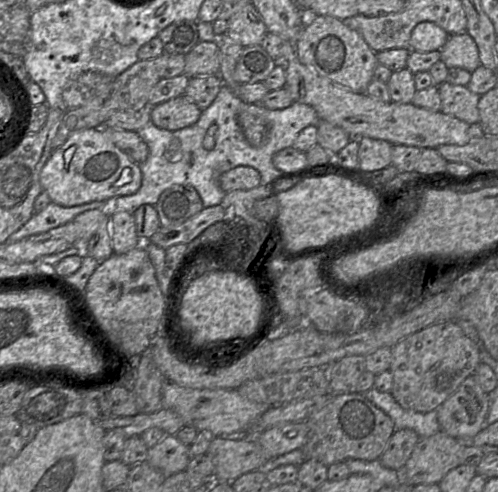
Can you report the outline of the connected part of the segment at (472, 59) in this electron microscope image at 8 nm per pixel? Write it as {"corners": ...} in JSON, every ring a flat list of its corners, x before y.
{"corners":[[468,33,450,35,440,51,440,60,450,68,473,72,480,65,476,42]]}

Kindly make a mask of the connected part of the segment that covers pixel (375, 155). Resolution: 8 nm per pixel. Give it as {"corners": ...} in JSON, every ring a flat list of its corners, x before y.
{"corners":[[362,137,359,143,359,169,361,172,373,172,392,163,393,145,387,141]]}

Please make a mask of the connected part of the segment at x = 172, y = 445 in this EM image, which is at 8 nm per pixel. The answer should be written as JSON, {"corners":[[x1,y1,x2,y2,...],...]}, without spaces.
{"corners":[[167,435,148,449,146,460,156,469,167,475,187,468,190,461,189,446,184,445,176,435]]}

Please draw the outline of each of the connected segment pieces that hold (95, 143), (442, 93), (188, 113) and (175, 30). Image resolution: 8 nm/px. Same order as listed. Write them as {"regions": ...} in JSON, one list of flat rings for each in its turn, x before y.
{"regions":[[[104,128,82,129,52,152,40,172,40,184,52,203,73,207,136,193,142,184,142,172,140,165,107,137]],[[443,82,438,85,441,112,454,116,473,127,479,127,478,102,480,96,467,86]],[[185,95,151,108,151,121,161,129,176,131,194,125,202,110]],[[177,21,158,35,167,54,187,55,200,42,198,21]]]}

